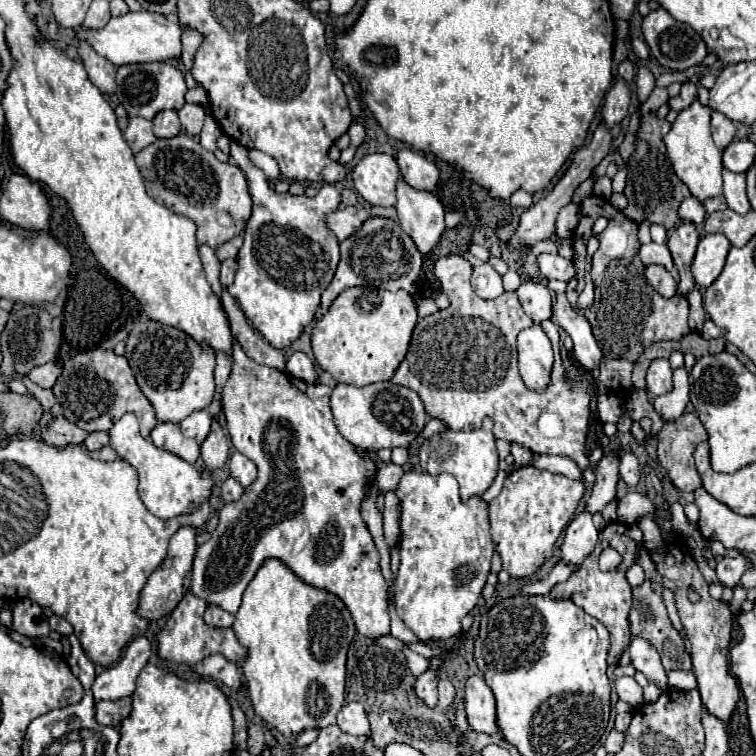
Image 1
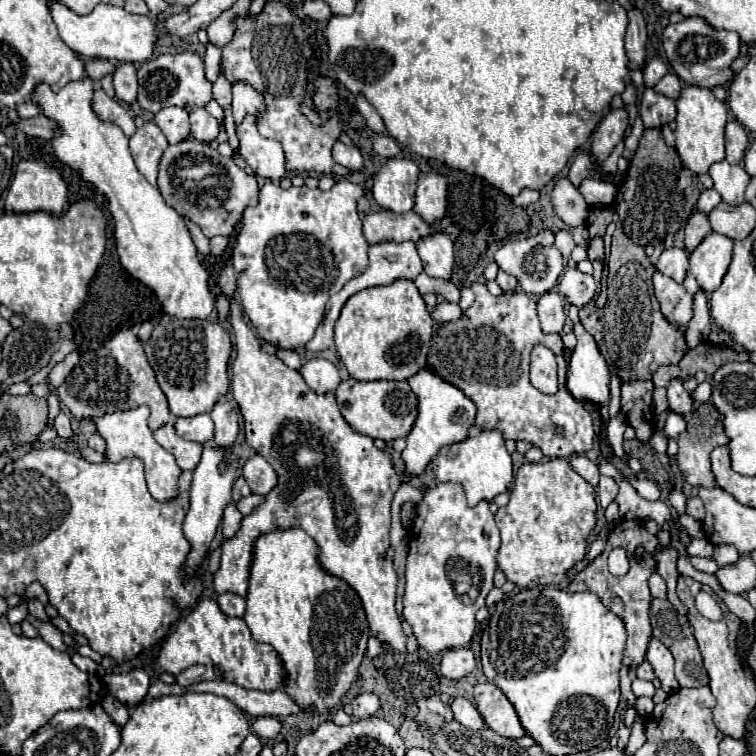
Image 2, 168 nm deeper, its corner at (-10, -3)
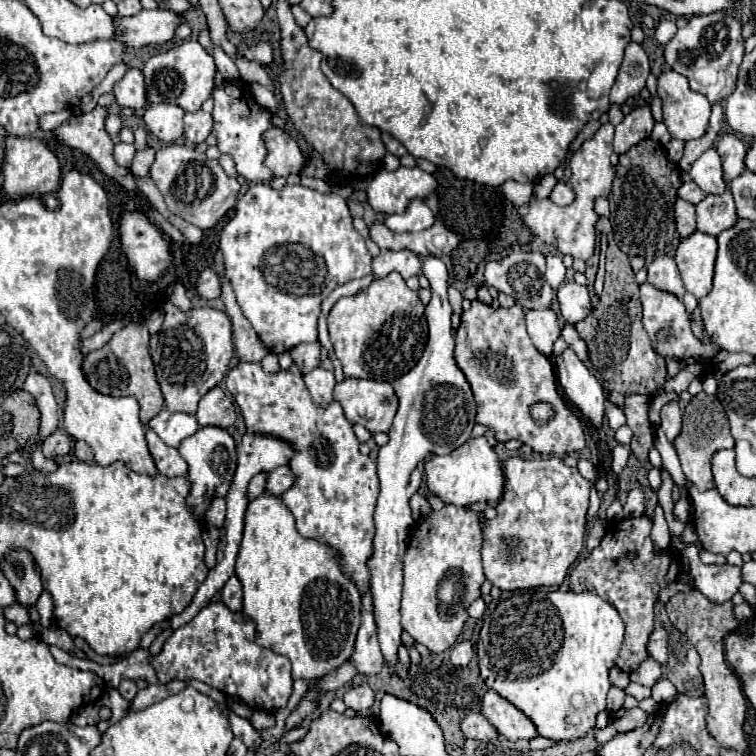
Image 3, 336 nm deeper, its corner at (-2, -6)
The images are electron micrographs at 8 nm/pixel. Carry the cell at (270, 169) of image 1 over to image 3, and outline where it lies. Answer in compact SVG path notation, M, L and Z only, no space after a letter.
M238 81L238 83L224 83L222 89L216 89L212 93L214 97L214 127L212 133L218 139L218 149L222 153L228 153L234 157L236 161L236 169L242 177L246 177L248 181L254 183L270 183L272 181L272 173L266 167L266 147L262 141L262 133L270 127L270 113L266 109L262 109L254 97L250 95L250 89L246 83Z

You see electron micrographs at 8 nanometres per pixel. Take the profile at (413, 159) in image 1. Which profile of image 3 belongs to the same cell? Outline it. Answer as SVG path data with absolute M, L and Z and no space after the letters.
M412 199L410 205L406 207L404 213L400 215L390 215L384 221L394 233L404 233L404 231L424 231L434 225L434 213L426 205L424 199Z

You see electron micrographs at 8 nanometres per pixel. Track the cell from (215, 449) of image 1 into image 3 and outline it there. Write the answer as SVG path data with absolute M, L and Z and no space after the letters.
M214 387L200 399L196 419L202 427L214 425L220 429L228 429L236 421L236 409L232 399L224 391L220 387Z

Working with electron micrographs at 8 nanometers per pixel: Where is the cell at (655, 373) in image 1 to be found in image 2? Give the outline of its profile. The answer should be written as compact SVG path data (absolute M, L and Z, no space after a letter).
M672 380L668 384L668 406L670 406L670 410L686 418L692 412L692 404L694 402L692 402L690 394L684 390L682 382L680 380Z

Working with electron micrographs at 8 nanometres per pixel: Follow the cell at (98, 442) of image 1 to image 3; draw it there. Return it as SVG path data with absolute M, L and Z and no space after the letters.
M76 441L74 455L76 455L76 459L86 461L86 463L92 463L94 461L94 453L92 453L92 449L90 449L90 445L86 441Z

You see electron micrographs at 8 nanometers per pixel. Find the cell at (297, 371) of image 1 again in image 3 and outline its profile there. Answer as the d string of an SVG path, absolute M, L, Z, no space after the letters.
M316 367L312 369L310 373L304 375L304 383L312 395L312 401L320 407L328 405L334 397L332 397L332 389L336 385L334 381L334 373L328 371L328 369L322 369L322 367Z

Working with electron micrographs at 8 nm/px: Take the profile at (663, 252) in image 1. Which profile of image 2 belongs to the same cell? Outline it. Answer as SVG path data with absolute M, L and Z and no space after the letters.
M668 248L660 254L656 270L682 284L688 272L688 254L682 248Z

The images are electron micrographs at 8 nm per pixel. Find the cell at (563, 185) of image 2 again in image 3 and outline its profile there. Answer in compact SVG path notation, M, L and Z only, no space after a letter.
M544 175L544 177L534 185L534 195L536 195L538 199L550 197L550 193L552 193L552 189L554 189L556 183L558 183L558 181L556 181L554 175Z

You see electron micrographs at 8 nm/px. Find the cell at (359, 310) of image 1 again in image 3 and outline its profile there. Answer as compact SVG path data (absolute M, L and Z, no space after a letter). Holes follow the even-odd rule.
M400 273L374 279L352 297L340 297L328 315L328 331L346 377L388 383L406 375L420 361L428 337L424 305L418 293L406 287ZM380 329L382 333L378 333Z

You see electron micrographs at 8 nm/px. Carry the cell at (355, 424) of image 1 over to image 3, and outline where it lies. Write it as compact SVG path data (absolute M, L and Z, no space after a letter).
M344 379L336 383L334 399L342 405L346 419L352 425L364 425L370 433L388 433L394 421L394 413L398 411L398 397L390 383L374 381L374 379Z

